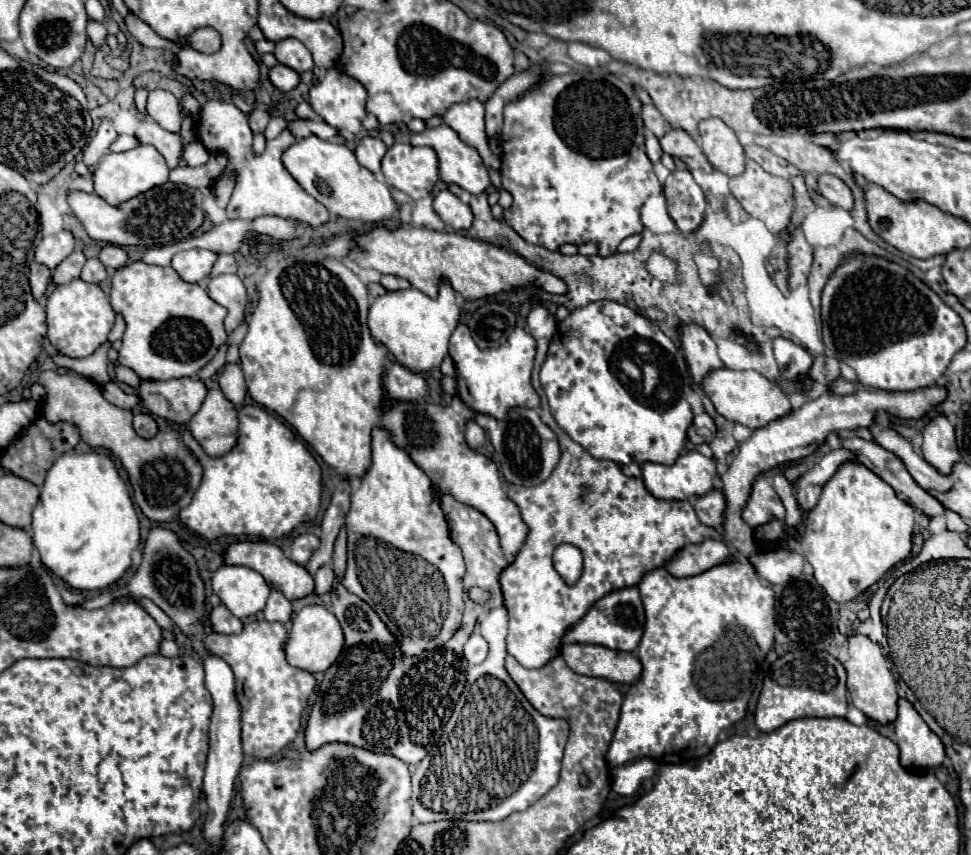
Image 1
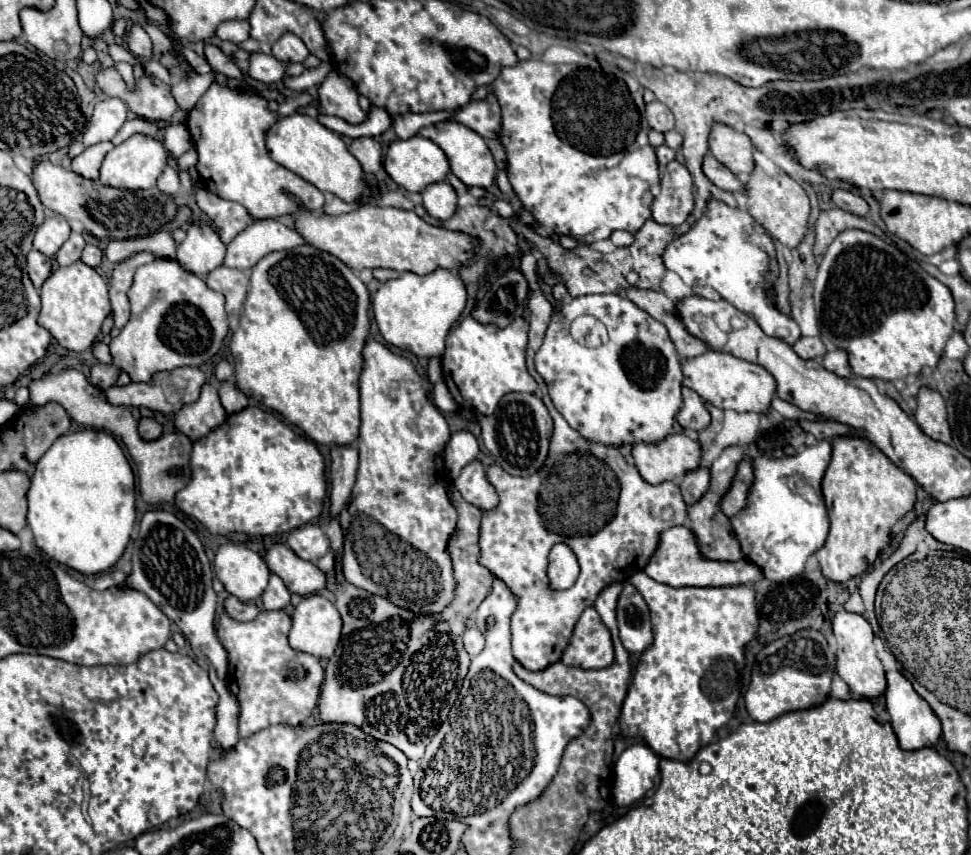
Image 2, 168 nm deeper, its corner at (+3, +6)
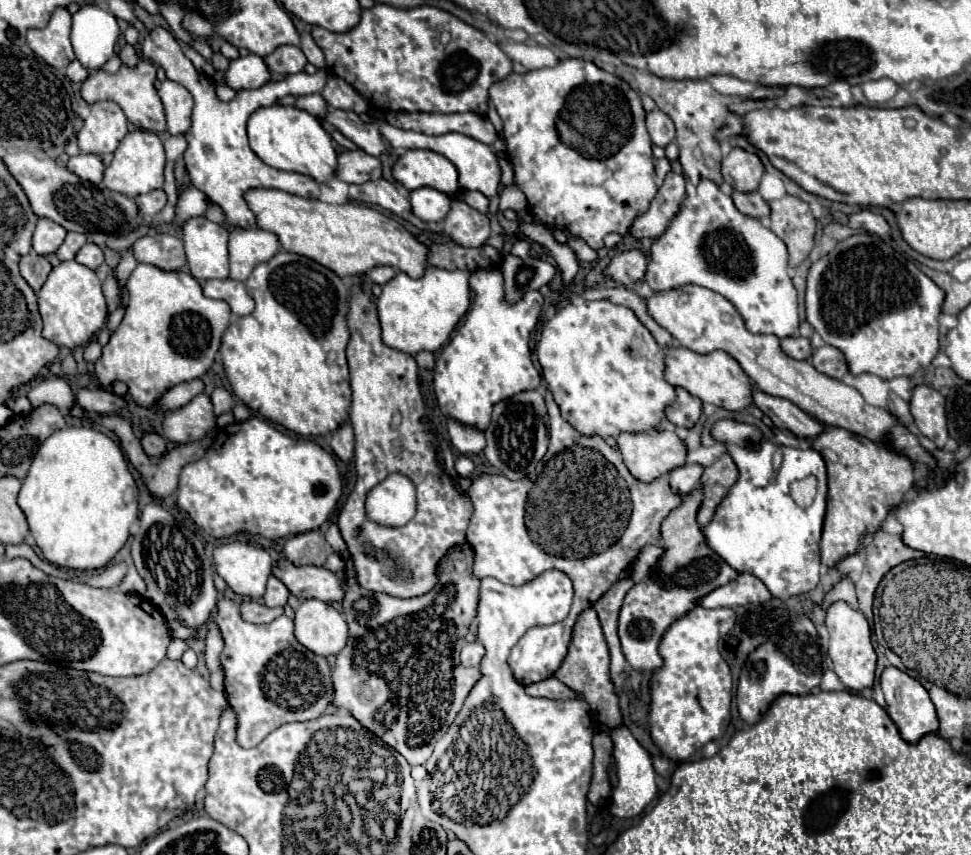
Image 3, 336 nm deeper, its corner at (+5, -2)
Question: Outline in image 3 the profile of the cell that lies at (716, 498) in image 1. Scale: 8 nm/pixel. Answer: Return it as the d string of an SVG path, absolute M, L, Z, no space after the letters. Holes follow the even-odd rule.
M685 463L677 469L673 469L669 473L669 481L671 481L671 489L681 495L681 497L687 497L701 481L701 475L703 475L703 467L701 465L691 465L691 463Z

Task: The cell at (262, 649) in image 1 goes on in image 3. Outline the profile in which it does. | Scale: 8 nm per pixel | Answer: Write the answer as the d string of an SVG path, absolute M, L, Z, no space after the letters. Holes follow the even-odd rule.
M221 597L217 601L215 621L225 639L221 653L225 697L237 713L237 743L241 747L259 745L271 731L285 723L317 719L333 703L335 689L327 659L295 639L293 621L287 615L267 625L253 625L241 621L239 603Z

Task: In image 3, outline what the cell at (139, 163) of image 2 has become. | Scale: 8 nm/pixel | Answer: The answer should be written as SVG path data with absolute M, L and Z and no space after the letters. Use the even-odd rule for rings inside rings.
M137 129L127 133L125 139L119 143L111 165L105 169L103 183L111 191L123 193L127 197L137 197L163 187L163 167L165 167L165 151L161 139L151 131Z

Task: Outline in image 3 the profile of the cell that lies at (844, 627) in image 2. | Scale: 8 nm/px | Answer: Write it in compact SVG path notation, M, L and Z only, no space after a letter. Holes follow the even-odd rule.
M837 601L831 603L831 607L827 609L825 625L829 631L829 657L833 661L833 669L841 679L841 683L851 691L861 691L865 687L871 687L875 679L877 655L871 645L871 629L865 615L857 609L851 609L847 603Z

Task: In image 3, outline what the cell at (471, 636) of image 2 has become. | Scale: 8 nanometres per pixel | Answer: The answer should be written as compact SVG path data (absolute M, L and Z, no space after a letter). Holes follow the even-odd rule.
M479 641L467 643L461 651L461 665L463 667L479 667L483 655L485 655L485 647Z

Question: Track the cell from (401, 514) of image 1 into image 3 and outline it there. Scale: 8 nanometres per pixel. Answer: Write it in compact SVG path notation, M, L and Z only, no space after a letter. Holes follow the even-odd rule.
M351 287L349 297L349 313L347 313L347 327L349 327L349 343L347 343L347 363L351 375L351 409L349 421L355 429L355 467L357 467L357 485L349 495L347 503L339 513L339 529L341 535L353 555L357 581L361 587L369 591L387 593L393 597L417 597L425 591L431 591L437 583L437 563L441 557L455 545L465 543L465 531L469 519L473 515L473 503L467 493L455 489L453 479L443 471L437 461L437 451L433 445L433 433L423 425L425 405L419 393L417 381L417 363L413 355L387 347L381 341L381 325L377 315L377 305L373 299L359 287ZM395 411L401 413L399 425L393 425ZM389 473L403 473L417 485L417 515L405 527L381 527L367 519L365 515L365 497L367 493L381 483Z

